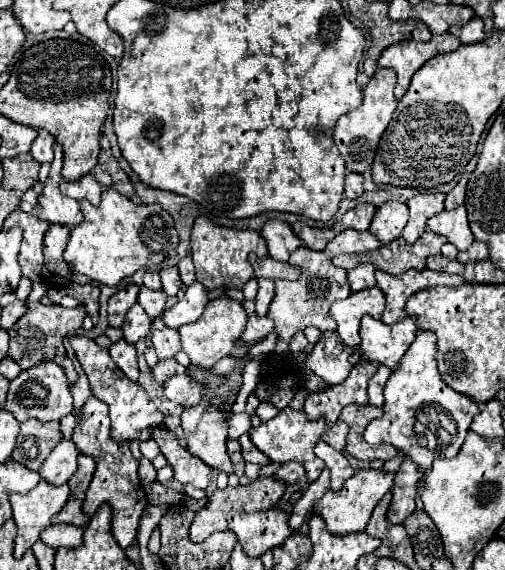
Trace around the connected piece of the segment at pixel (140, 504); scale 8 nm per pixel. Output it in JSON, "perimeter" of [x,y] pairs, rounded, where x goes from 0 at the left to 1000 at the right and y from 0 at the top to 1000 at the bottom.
{"perimeter":[[[178,696],[150,735],[147,763],[143,763],[150,788],[166,798],[178,798],[190,809],[190,826],[178,844],[178,854],[170,861],[166,875],[166,896],[174,904],[186,904],[198,882],[214,882],[222,889],[226,911],[222,911],[222,939],[234,949],[242,963],[257,963],[269,956],[273,939],[273,918],[289,893],[289,865],[281,858],[277,837],[273,837],[273,805],[261,802],[253,777],[230,777],[218,767],[218,732],[214,732],[214,711],[198,707],[198,700]]]}

